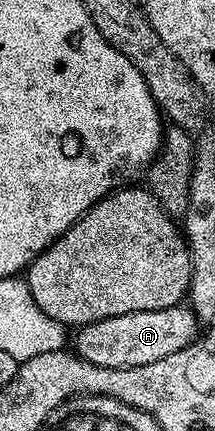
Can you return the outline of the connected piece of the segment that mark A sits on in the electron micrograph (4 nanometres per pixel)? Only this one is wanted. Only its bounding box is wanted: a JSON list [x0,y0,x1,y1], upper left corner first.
[73,304,199,368]

